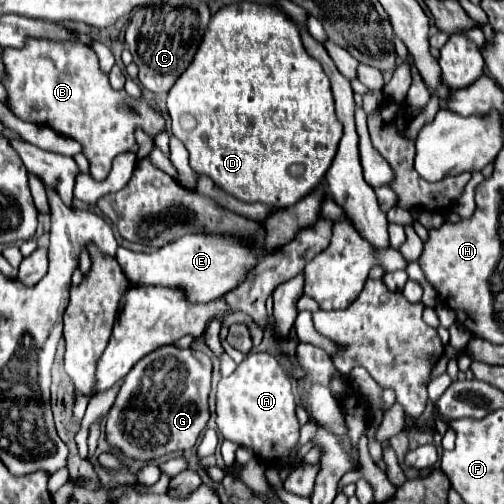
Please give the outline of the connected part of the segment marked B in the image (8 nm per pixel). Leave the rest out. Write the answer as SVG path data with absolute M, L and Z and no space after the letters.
M38 44L20 50L4 50L2 60L6 66L6 80L2 84L8 90L12 112L26 122L46 124L62 136L76 140L90 162L92 178L104 180L118 154L138 154L140 144L136 142L136 130L146 132L152 140L160 132L166 132L162 112L152 108L144 96L132 98L124 90L116 92L110 86L108 74L100 70L98 56L92 48L82 48L82 44L54 44L44 54L42 62L42 48Z

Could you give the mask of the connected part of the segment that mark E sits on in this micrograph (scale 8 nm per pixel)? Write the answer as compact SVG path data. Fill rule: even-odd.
M186 234L174 240L172 244L162 246L158 252L152 252L152 254L132 252L120 246L116 260L118 264L122 264L122 272L126 272L126 278L130 280L130 284L136 284L136 286L152 284L152 286L164 286L164 288L178 288L184 292L190 304L206 304L230 292L234 284L242 282L242 276L256 262L256 252L250 250L240 240L234 240L230 236Z

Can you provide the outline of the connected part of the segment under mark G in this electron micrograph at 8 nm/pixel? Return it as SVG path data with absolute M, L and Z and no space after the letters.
M158 348L158 352L150 352L132 368L118 392L108 414L108 442L114 444L122 456L134 460L152 460L192 448L210 420L210 384L210 358L202 356L202 360L198 360L192 350L180 348Z

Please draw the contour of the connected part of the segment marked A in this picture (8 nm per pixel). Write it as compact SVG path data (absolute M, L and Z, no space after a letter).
M250 352L228 378L220 380L218 396L216 396L216 414L218 414L216 424L220 434L236 444L252 446L262 462L272 462L282 456L288 456L290 448L296 446L298 442L300 424L296 418L296 392L292 392L292 384L288 376L282 372L276 358L268 352Z

